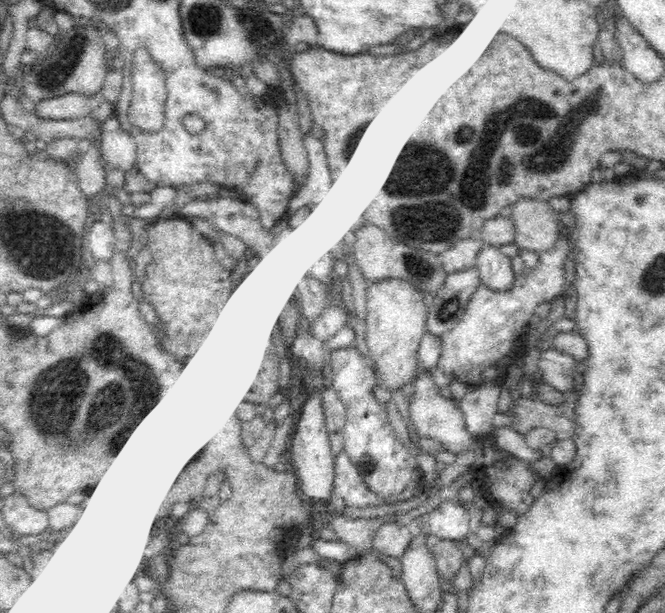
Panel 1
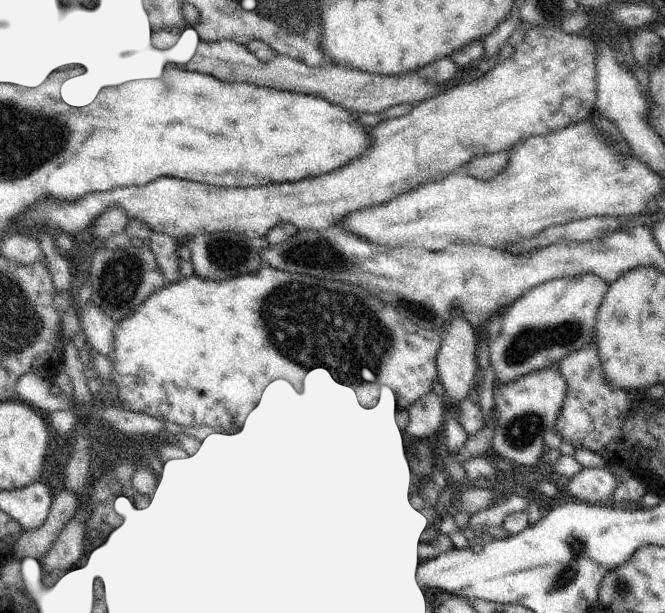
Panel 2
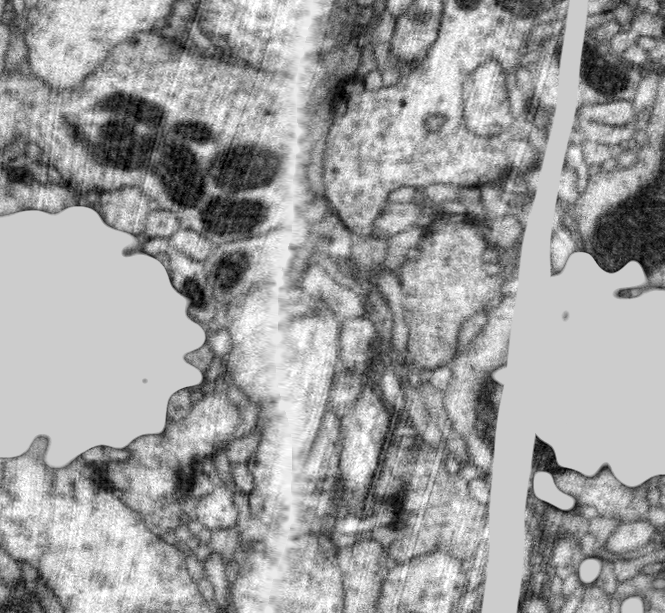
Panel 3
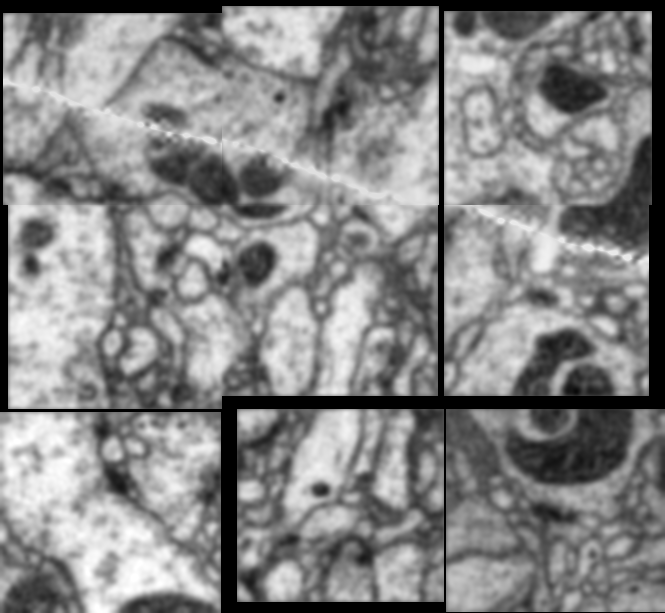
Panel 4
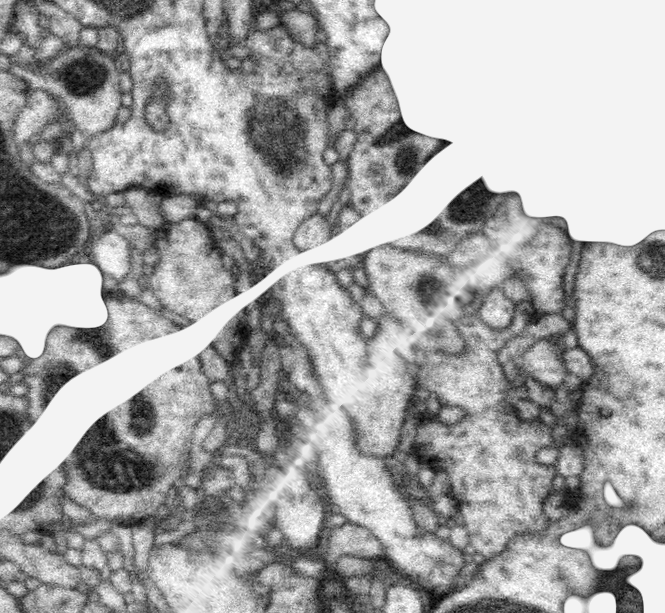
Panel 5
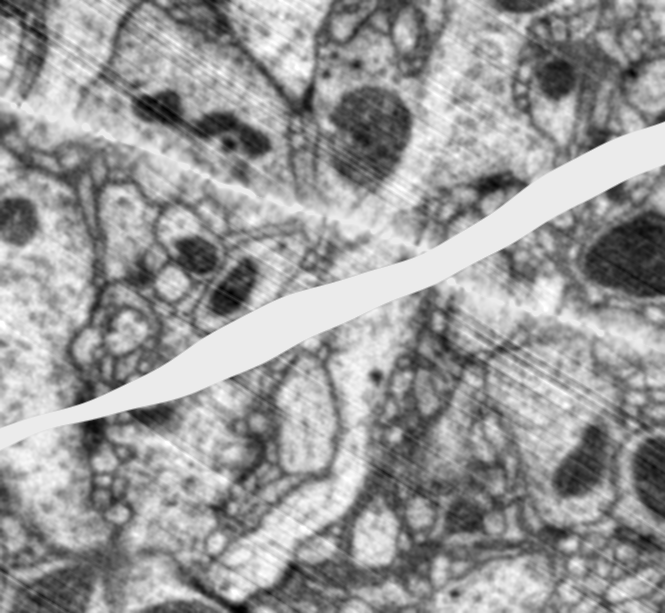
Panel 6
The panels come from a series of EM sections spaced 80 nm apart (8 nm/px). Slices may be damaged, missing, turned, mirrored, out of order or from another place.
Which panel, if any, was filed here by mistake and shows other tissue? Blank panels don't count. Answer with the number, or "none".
2

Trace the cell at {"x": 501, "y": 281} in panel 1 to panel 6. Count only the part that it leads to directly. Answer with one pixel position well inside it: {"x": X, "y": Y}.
{"x": 172, "y": 284}

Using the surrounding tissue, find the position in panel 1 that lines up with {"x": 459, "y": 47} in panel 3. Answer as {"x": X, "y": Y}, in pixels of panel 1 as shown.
{"x": 169, "y": 48}

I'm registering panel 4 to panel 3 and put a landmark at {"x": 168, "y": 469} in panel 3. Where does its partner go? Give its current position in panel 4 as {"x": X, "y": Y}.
{"x": 193, "y": 469}

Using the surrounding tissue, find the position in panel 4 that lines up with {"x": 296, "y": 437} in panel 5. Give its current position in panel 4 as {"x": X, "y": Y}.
{"x": 406, "y": 421}

